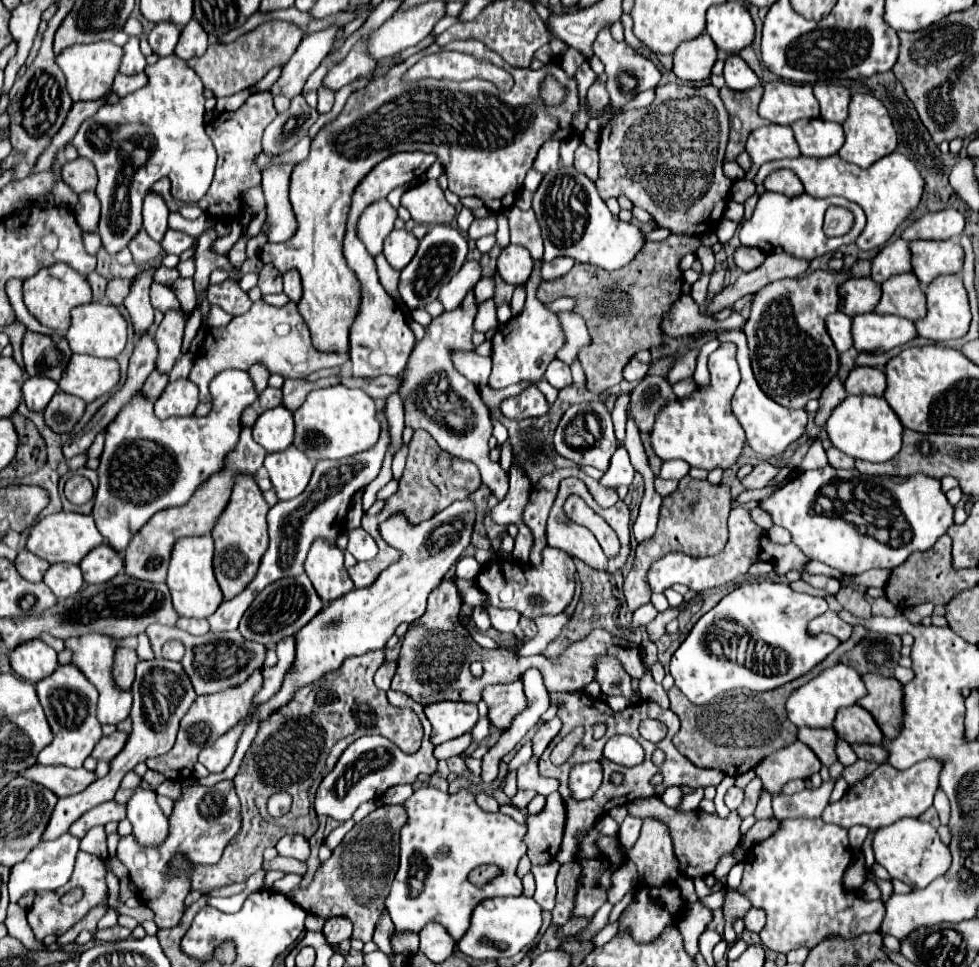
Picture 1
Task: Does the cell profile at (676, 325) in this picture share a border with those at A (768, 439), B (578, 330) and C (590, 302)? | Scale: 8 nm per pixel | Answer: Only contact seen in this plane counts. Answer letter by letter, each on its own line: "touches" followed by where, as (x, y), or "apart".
A: touches (728, 330)
B: apart
C: touches (666, 313)

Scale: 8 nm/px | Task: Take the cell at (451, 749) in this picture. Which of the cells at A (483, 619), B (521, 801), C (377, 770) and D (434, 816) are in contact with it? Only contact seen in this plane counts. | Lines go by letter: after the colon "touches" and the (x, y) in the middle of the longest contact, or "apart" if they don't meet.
A: apart
B: apart
C: touches (434, 754)
D: apart

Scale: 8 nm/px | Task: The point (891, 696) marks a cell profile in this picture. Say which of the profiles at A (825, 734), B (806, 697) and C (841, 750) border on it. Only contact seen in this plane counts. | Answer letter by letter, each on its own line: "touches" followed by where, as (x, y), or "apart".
A: apart
B: touches (864, 687)
C: apart

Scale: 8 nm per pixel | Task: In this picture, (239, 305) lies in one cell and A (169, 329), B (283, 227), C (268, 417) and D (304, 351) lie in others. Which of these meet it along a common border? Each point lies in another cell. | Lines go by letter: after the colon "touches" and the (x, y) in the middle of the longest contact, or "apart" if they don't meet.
A: apart
B: apart
C: apart
D: touches (250, 306)

